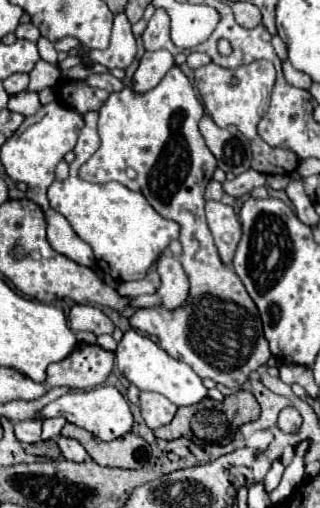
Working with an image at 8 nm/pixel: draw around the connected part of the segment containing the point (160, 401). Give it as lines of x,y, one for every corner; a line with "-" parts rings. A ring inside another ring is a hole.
140,392
140,412
142,412
142,418
146,420
148,428
152,428
152,430
168,424
174,418
176,410
178,408
162,394

